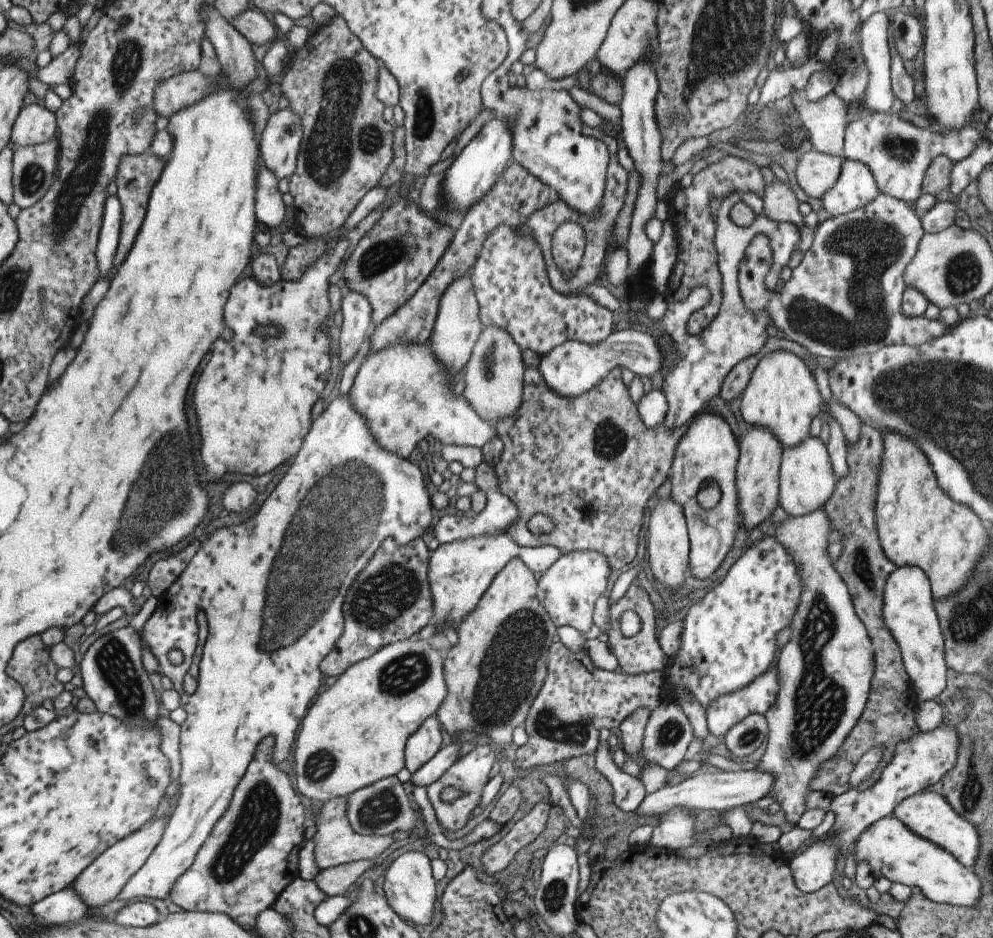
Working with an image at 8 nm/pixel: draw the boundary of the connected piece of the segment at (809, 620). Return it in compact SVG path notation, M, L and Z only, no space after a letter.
M817 509L805 516L790 517L789 520L773 525L774 538L792 557L797 572L800 573L801 588L796 610L793 611L788 626L791 630L790 638L777 654L778 693L774 703L763 714L768 728L767 743L764 754L758 760L759 765L754 770L774 776L774 785L767 795L773 796L780 804L785 821L796 826L804 811L804 797L809 792L809 781L815 775L817 767L820 768L821 763L831 760L863 712L874 671L874 648L863 623L854 613L845 583L826 555L827 532L831 528L824 510Z

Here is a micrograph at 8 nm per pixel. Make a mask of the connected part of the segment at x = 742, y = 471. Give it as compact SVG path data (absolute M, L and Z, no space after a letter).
M749 427L738 443L738 457L735 467L737 506L740 526L749 532L763 520L768 520L778 504L778 468L782 455L779 441L762 427Z

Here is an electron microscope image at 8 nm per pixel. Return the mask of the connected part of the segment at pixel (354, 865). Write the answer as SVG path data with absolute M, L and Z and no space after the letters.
M361 859L336 867L329 867L319 870L313 882L319 890L322 890L327 897L341 896L345 890L365 872L373 868L373 862L369 859Z

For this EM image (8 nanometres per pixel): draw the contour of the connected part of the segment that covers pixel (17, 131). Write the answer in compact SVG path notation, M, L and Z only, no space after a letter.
M29 99L14 120L10 140L18 147L43 144L56 138L56 128L54 113L40 102Z

